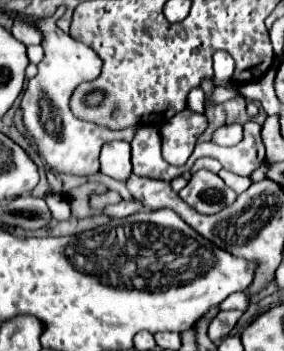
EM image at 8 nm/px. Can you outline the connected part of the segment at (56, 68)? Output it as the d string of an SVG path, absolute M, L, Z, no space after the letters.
M49 17L49 19L43 19L37 23L37 27L41 29L41 33L45 37L43 39L45 57L39 63L37 77L27 83L27 89L23 93L23 101L21 101L23 123L29 131L29 135L39 145L41 155L45 157L45 161L51 167L55 167L57 171L73 173L73 175L95 175L95 173L99 173L101 147L115 139L131 141L137 127L123 129L123 131L111 131L107 127L85 123L85 121L73 117L73 113L69 109L69 97L79 83L93 81L95 77L99 77L101 59L93 53L93 49L89 49L81 41L75 41L71 35L63 33L55 25L55 21L57 21L57 17Z

